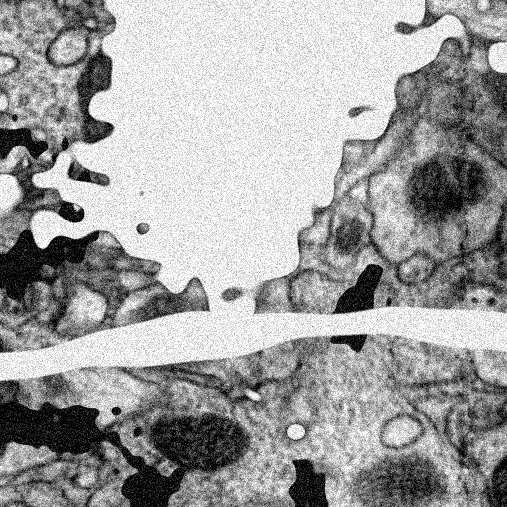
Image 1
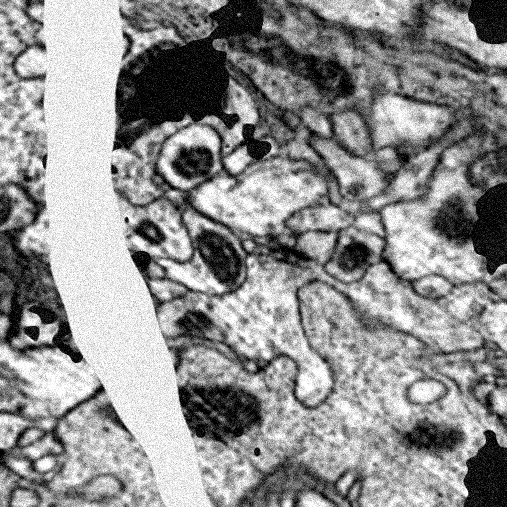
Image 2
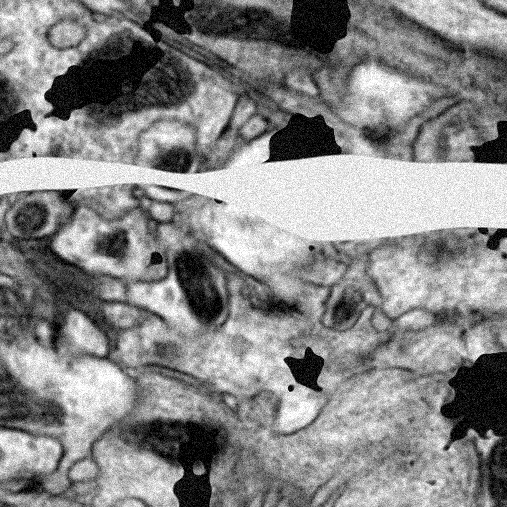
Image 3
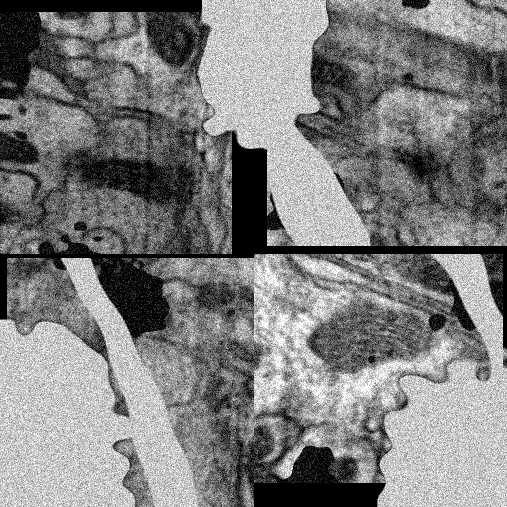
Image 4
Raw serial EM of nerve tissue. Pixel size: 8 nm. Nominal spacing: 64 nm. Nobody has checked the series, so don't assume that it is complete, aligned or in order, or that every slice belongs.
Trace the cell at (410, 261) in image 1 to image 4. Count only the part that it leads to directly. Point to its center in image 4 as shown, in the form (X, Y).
(179, 292)

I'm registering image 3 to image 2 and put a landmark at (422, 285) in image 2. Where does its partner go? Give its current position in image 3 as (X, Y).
(406, 318)

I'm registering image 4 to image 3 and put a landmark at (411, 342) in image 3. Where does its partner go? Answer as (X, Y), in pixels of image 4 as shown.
(174, 312)

